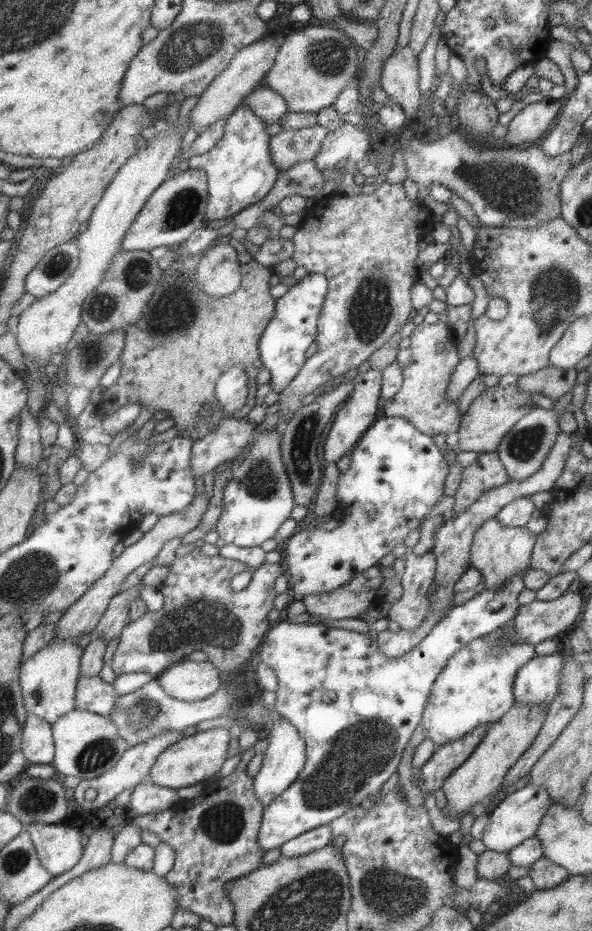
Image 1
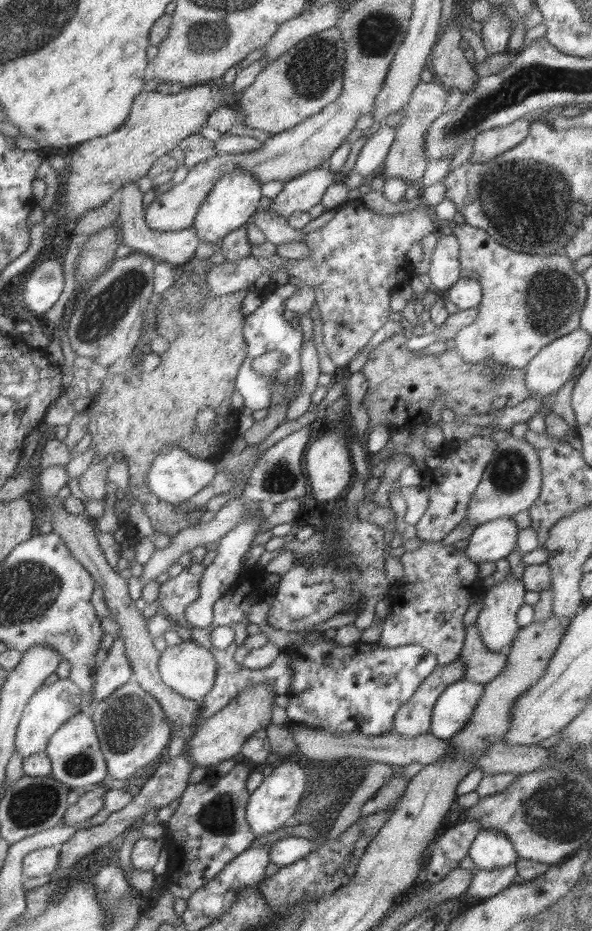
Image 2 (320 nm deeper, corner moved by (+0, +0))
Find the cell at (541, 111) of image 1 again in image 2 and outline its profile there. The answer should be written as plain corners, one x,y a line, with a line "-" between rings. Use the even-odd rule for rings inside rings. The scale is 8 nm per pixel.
523,117
505,126
497,126
484,130
475,136
468,162
473,164
493,160
517,146
527,136
531,120

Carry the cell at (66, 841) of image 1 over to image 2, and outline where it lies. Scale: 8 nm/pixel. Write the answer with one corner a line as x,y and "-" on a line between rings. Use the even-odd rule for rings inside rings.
60,845
47,846
29,851
21,861
23,878
37,878
51,875
59,864

